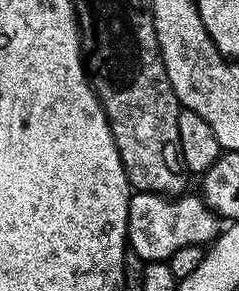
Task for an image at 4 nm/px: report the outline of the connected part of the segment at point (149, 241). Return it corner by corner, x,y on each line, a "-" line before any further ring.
135,192
128,203
126,239
129,252
140,255
145,262
169,262
170,256
180,251
180,247
205,246
213,242
220,232
219,218
206,206
201,196
190,196
163,197
161,193

